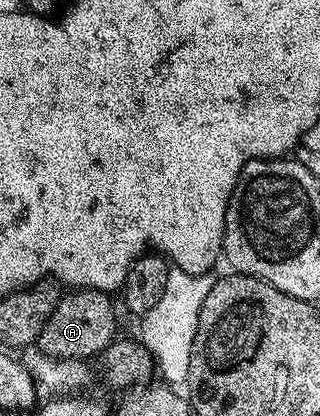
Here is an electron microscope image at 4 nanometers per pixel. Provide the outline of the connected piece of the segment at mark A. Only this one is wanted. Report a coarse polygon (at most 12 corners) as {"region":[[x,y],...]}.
{"region":[[63,293],[38,341],[55,360],[99,357],[116,332],[113,297]]}

